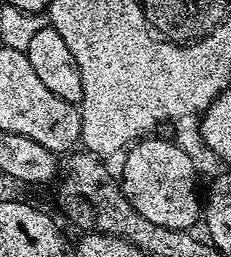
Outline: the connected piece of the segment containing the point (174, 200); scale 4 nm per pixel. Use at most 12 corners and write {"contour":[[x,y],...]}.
{"contour":[[157,135],[127,150],[124,198],[158,227],[202,217],[196,165]]}

